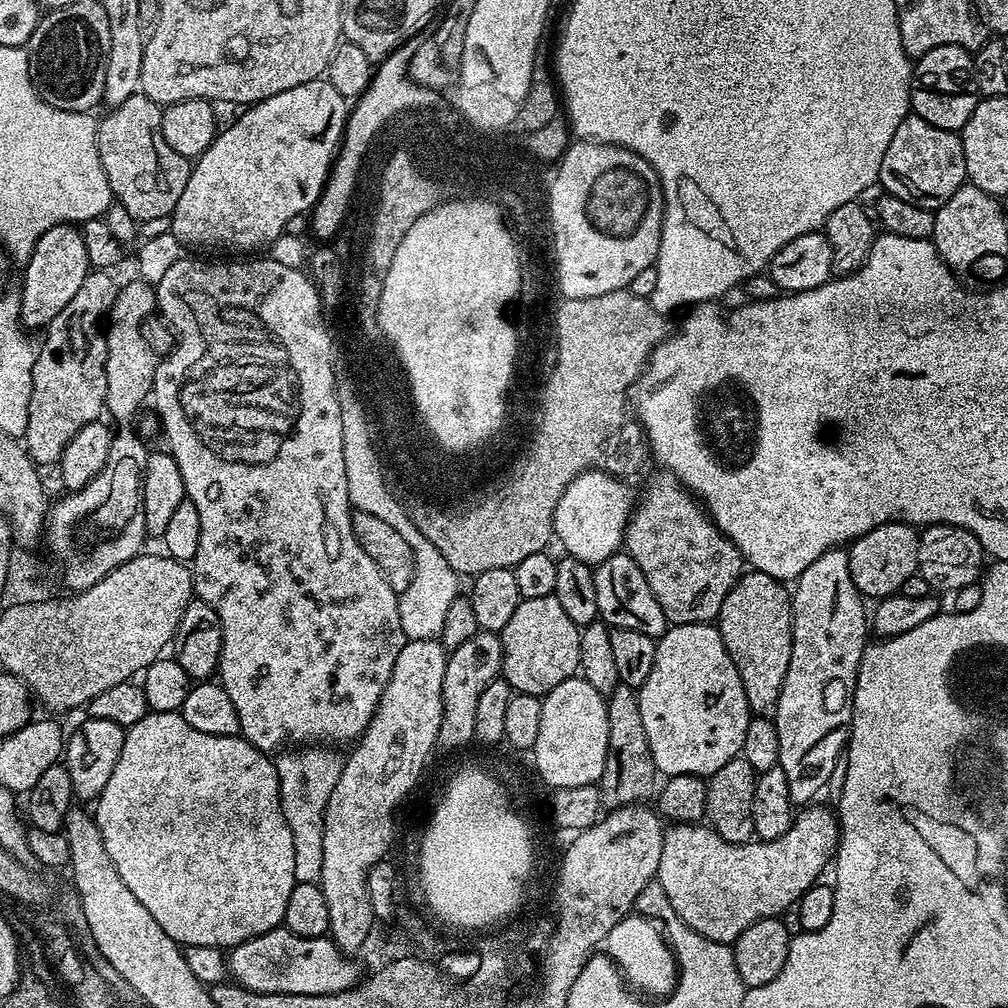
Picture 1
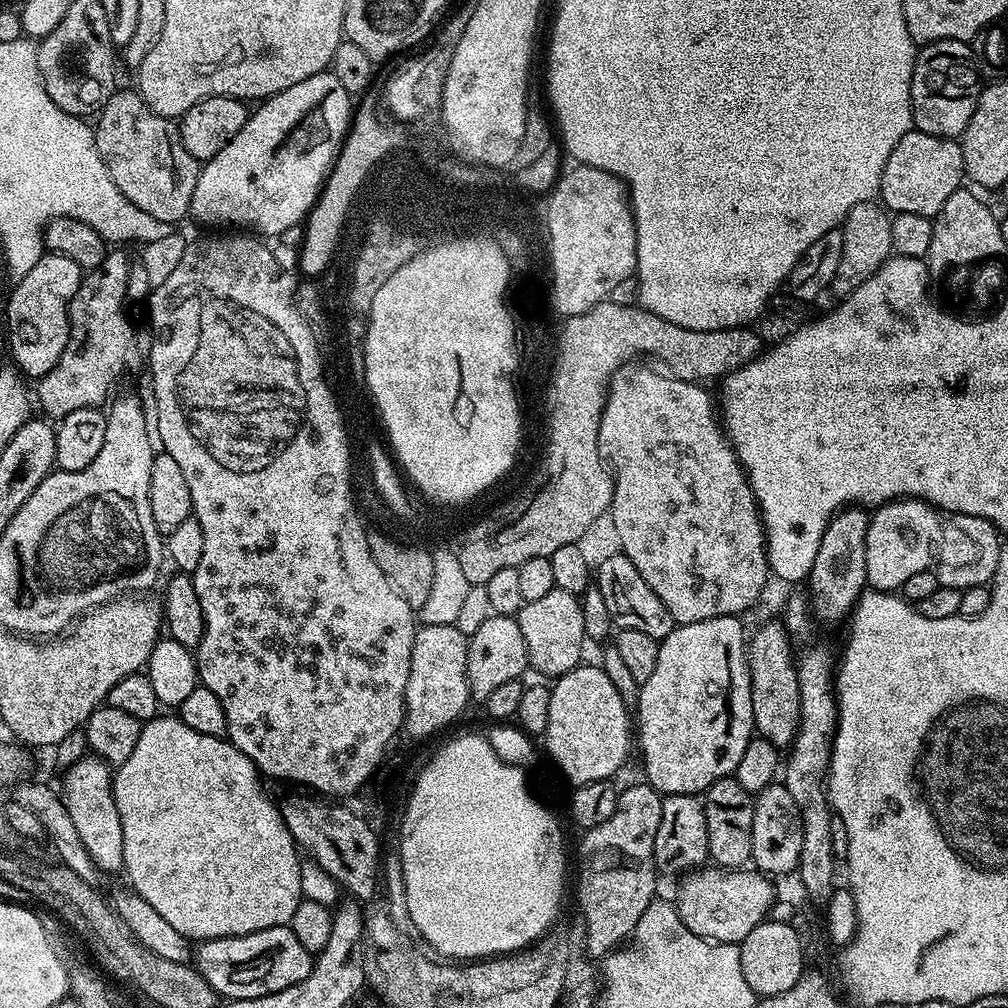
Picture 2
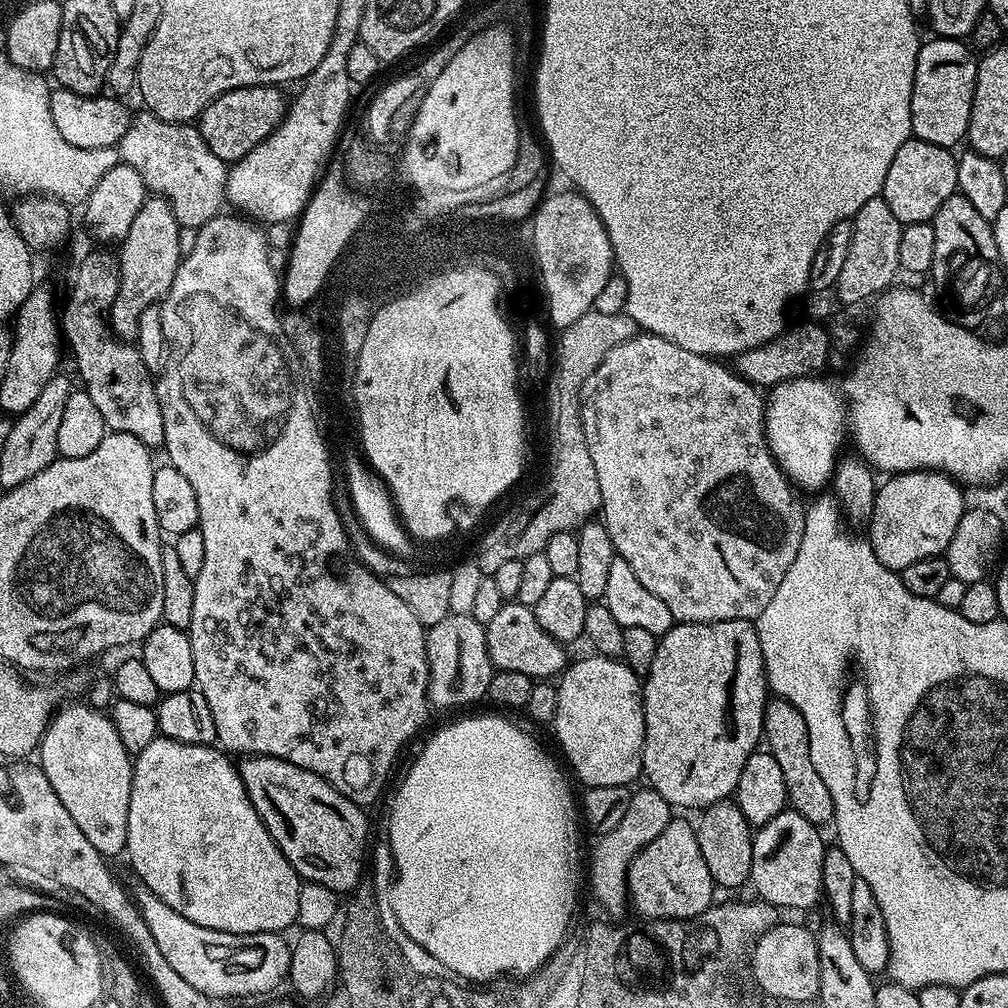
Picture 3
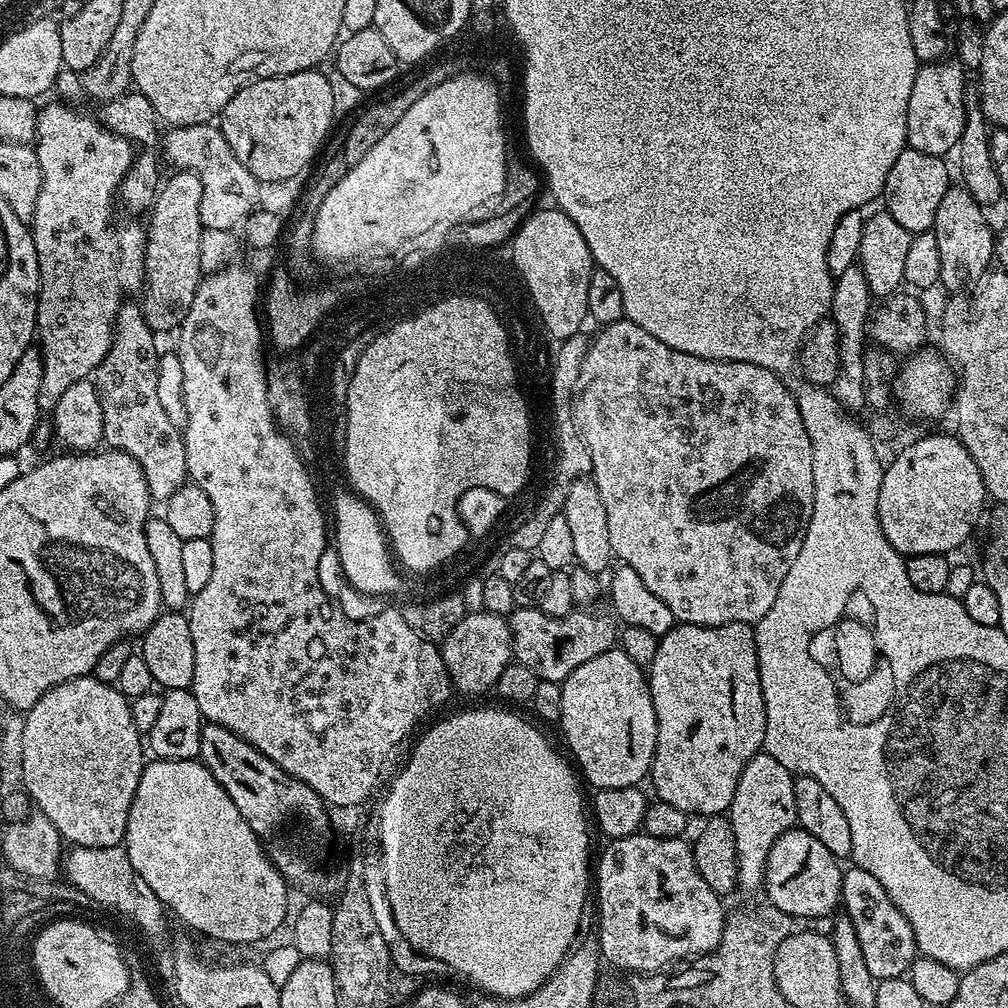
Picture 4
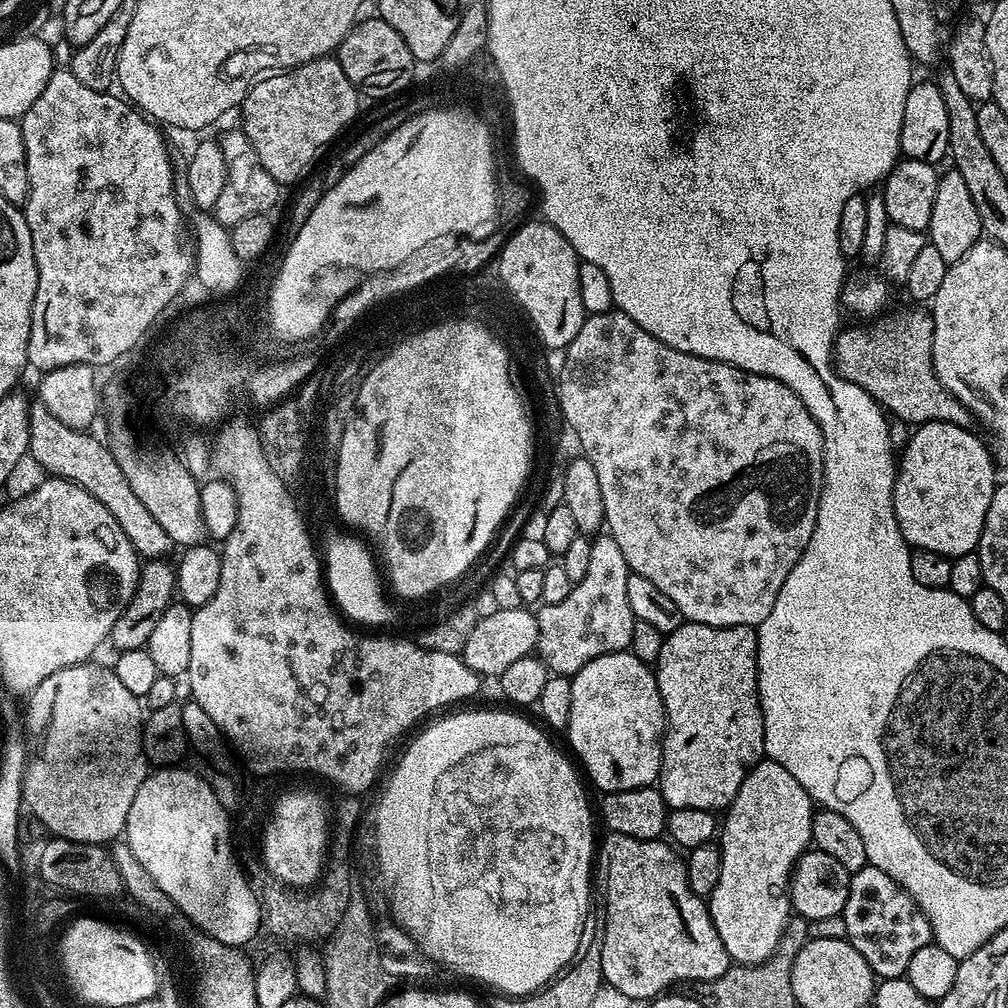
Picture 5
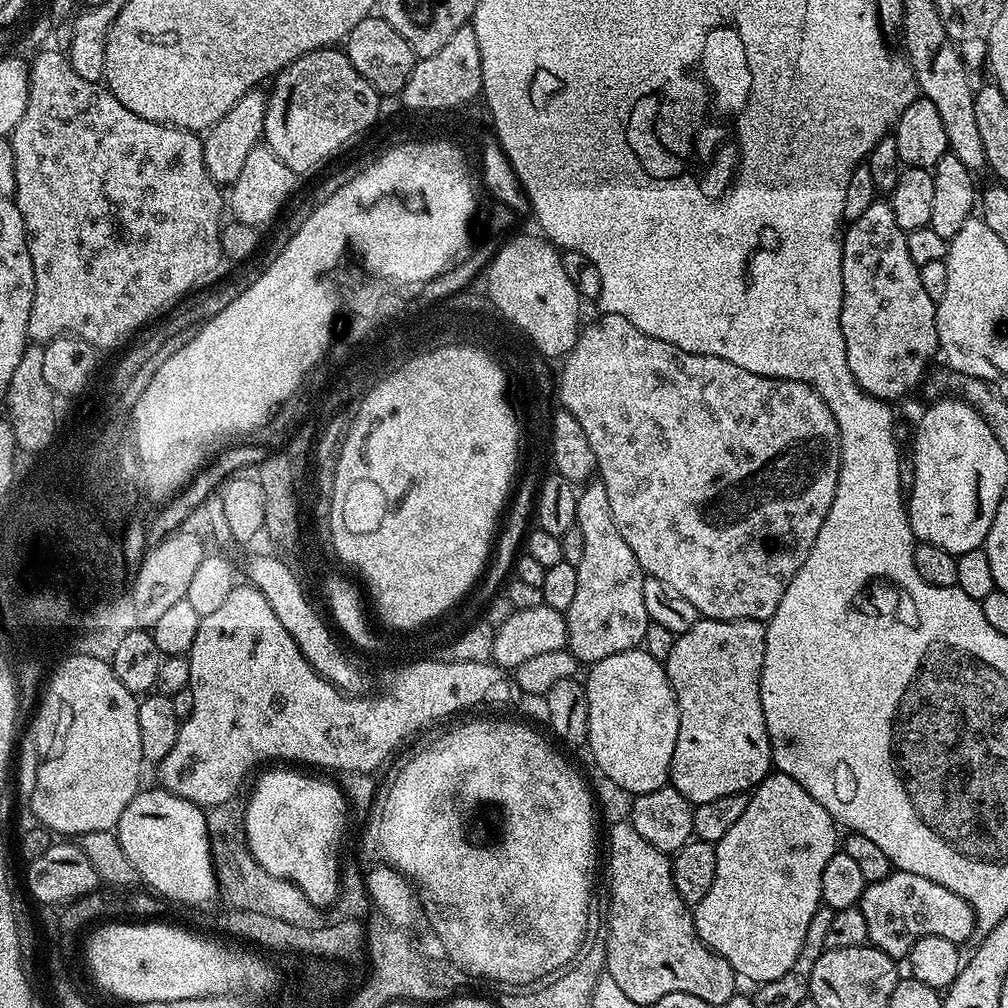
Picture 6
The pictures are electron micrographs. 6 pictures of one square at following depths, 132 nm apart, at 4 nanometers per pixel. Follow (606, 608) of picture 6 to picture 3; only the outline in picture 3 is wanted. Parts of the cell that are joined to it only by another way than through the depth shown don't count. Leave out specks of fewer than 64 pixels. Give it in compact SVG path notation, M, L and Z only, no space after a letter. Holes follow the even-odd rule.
M504 603L502 610L498 610L498 615L490 618L484 633L492 667L501 672L514 670L514 674L526 674L533 678L556 678L569 663L569 649L550 634L546 634L542 626L538 626L536 613L527 604Z

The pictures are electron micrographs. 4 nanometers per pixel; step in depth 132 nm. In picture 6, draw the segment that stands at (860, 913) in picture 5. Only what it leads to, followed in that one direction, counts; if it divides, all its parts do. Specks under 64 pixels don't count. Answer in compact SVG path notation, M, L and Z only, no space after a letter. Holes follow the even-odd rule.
M889 872L886 878L865 887L858 907L866 920L867 943L897 962L907 957L918 938L941 936L963 945L976 932L976 915L971 906L954 890L946 890L946 886L938 886L938 882L922 878L922 874Z

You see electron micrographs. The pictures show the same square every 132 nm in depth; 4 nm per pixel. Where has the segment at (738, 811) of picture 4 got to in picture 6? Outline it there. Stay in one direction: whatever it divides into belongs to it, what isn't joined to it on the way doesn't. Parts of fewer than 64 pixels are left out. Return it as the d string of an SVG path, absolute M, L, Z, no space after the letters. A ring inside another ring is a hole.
M773 770L761 784L751 789L745 812L740 815L738 822L734 822L734 826L730 826L730 830L726 830L726 834L722 834L722 838L715 845L714 886L710 886L710 891L706 894L706 898L702 898L702 902L694 905L698 938L711 952L717 952L722 958L726 958L726 962L730 962L730 966L736 971L737 977L744 979L745 976L746 979L753 980L753 985L759 986L782 978L782 974L786 974L794 967L804 945L806 930L810 930L810 918L814 918L816 911L822 907L822 870L826 870L826 862L830 862L830 858L838 851L836 831L838 825L829 812L822 806L818 806L818 802L814 802L814 798L810 798L810 794L806 794L806 790L802 790L802 786L798 786L798 782L794 782L794 778L786 774Z

